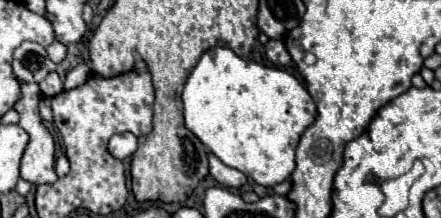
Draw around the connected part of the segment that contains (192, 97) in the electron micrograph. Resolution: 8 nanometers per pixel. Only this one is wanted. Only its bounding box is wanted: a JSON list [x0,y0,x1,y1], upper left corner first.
[183,46,315,186]

